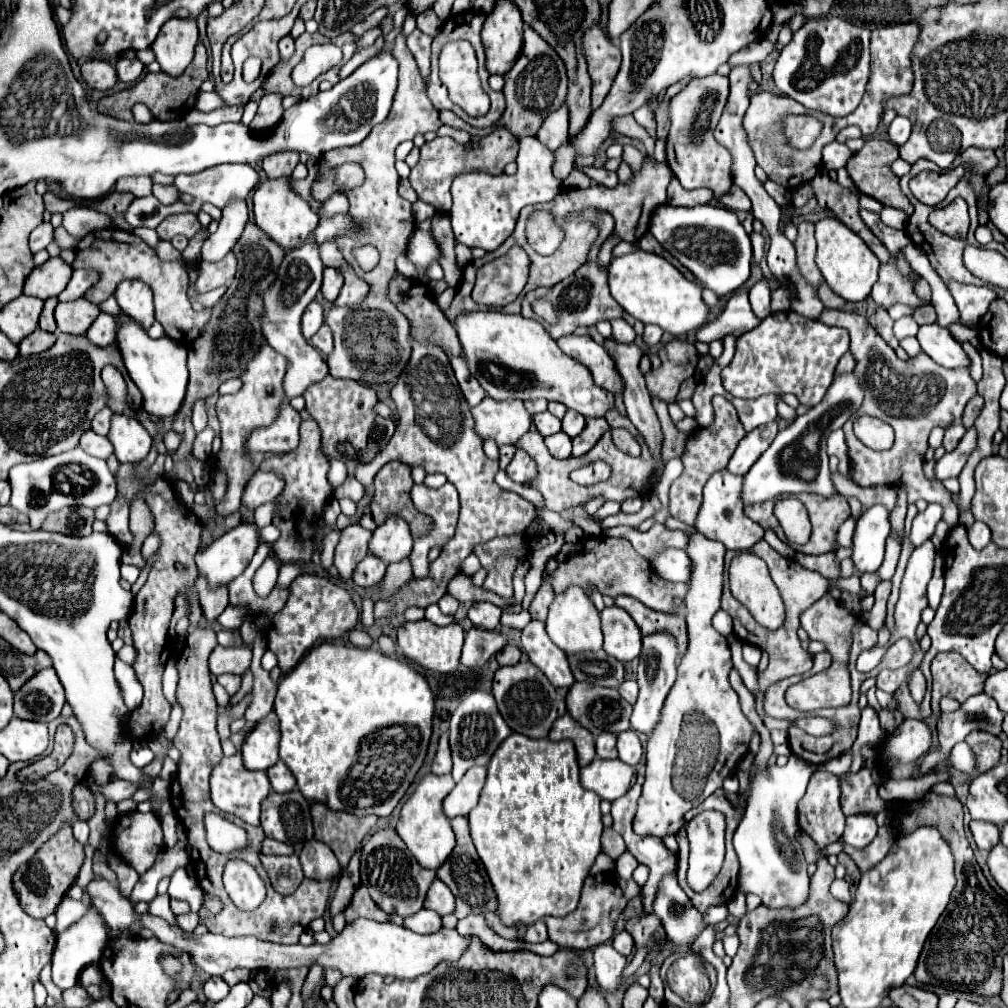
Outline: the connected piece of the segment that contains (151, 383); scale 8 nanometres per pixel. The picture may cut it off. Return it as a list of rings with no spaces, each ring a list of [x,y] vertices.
[[[121,314],[121,318],[125,324],[117,332],[117,344],[131,380],[143,394],[143,408],[159,418],[175,416],[183,404],[187,388],[187,348],[167,336],[153,340],[131,318],[127,318],[125,314]]]

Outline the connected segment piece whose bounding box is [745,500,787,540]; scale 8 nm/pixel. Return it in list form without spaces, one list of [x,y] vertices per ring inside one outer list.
[[[771,500],[771,502],[761,502],[759,506],[745,506],[745,514],[747,514],[753,522],[757,522],[759,526],[771,528],[781,540],[787,540],[785,534],[783,534],[783,530],[781,530],[781,526],[779,526],[779,522],[777,522],[775,516],[773,516],[773,504],[775,504],[775,500]]]

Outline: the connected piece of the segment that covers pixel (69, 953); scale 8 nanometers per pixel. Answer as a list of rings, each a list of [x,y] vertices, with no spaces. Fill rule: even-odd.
[[[87,900],[89,910],[87,914],[75,922],[75,926],[69,926],[67,930],[63,930],[63,934],[57,934],[57,944],[55,944],[55,952],[53,952],[53,972],[51,972],[51,980],[57,988],[67,990],[73,988],[79,982],[79,974],[87,964],[97,964],[99,958],[103,956],[103,950],[109,942],[107,936],[107,926],[103,922],[103,916],[99,914],[99,910],[95,910],[95,906],[91,906],[91,900]]]

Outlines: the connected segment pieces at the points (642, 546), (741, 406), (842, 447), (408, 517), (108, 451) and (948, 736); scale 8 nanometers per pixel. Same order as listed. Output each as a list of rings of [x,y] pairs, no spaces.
[[[655,522],[647,532],[633,530],[631,526],[617,526],[617,528],[603,528],[605,536],[617,536],[631,540],[633,548],[645,556],[647,560],[653,558],[663,548],[687,548],[687,534],[681,530],[669,530],[667,526]]]
[[[767,394],[767,396],[755,398],[755,400],[733,398],[731,402],[747,432],[751,432],[757,426],[777,420],[777,396],[775,394]]]
[[[833,432],[827,438],[827,454],[835,454],[839,458],[839,470],[845,474],[849,458],[847,458],[847,444],[845,444],[843,432]]]
[[[387,462],[375,476],[375,494],[371,502],[371,516],[377,526],[385,522],[391,514],[403,518],[411,526],[413,538],[419,538],[427,526],[431,526],[431,518],[419,514],[411,502],[411,468],[403,462]]]
[[[93,430],[83,432],[79,446],[81,446],[83,450],[87,450],[87,454],[91,454],[91,456],[95,456],[95,458],[103,458],[103,460],[113,454],[113,444],[111,444],[105,436],[95,434]]]
[[[985,692],[971,696],[967,702],[961,704],[959,710],[941,714],[937,724],[941,752],[949,756],[951,748],[973,730],[983,730],[999,736],[1003,718],[1005,714],[999,710],[999,706],[995,706],[995,700],[991,696],[987,696]]]

